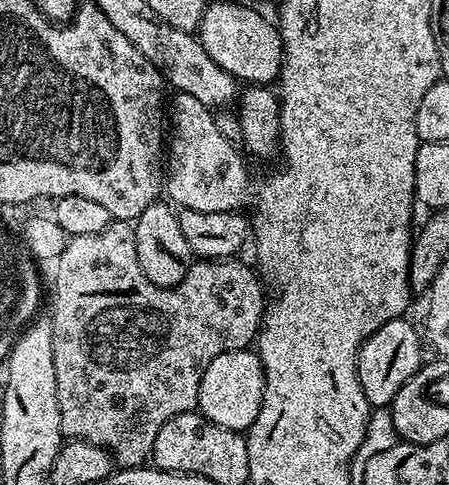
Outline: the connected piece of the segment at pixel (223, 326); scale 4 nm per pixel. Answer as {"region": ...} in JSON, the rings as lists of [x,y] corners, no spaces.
{"region":[[[112,219],[111,224],[105,226],[105,230],[97,230],[97,234],[73,236],[64,243],[59,259],[53,264],[55,277],[51,280],[51,309],[49,309],[53,330],[53,370],[57,374],[57,402],[61,410],[64,437],[101,446],[111,453],[114,463],[120,469],[137,468],[148,463],[153,442],[157,438],[157,430],[161,430],[161,426],[165,426],[169,418],[198,409],[199,386],[209,362],[213,362],[217,354],[241,352],[250,349],[256,343],[265,311],[265,296],[263,300],[265,288],[254,267],[246,268],[237,261],[235,258],[199,260],[188,267],[181,283],[172,288],[162,288],[143,276],[141,266],[137,262],[135,230],[126,220]]]}

